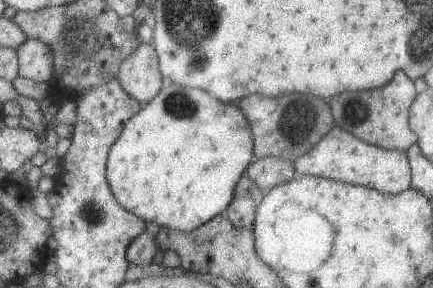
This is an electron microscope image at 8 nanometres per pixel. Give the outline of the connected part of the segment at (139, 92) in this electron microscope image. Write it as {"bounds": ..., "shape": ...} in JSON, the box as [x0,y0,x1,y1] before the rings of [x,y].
{"bounds":[117,43,163,106],"shape":[[[141,43],[122,63],[117,80],[122,84],[122,89],[133,97],[142,106],[147,104],[163,88],[163,76],[160,73],[158,54],[151,43]]]}

